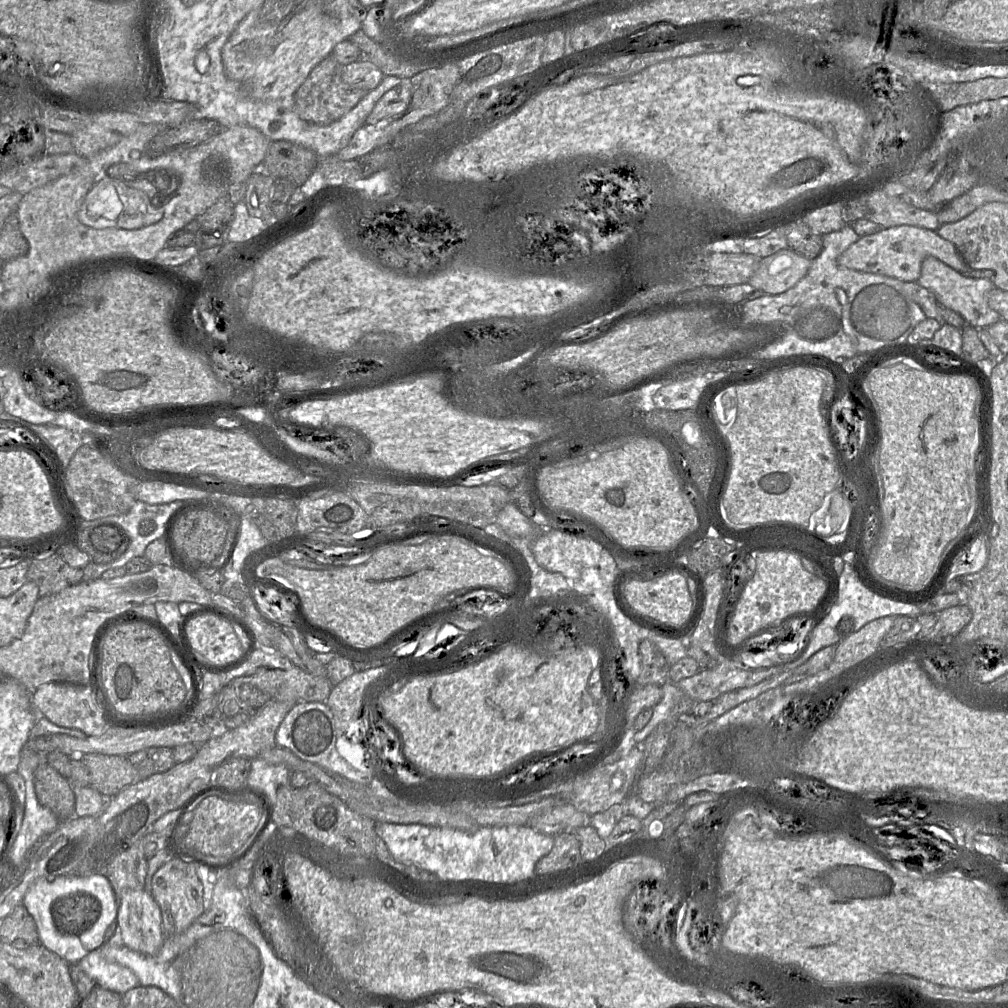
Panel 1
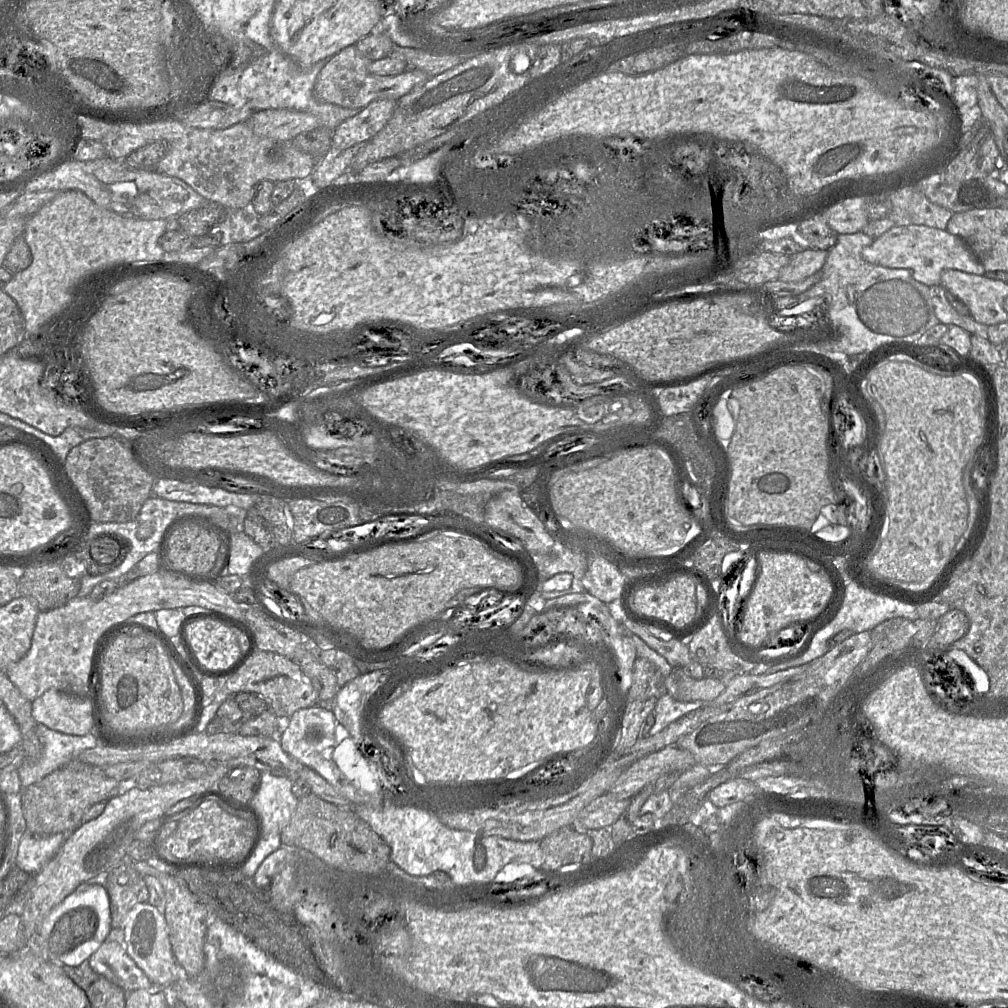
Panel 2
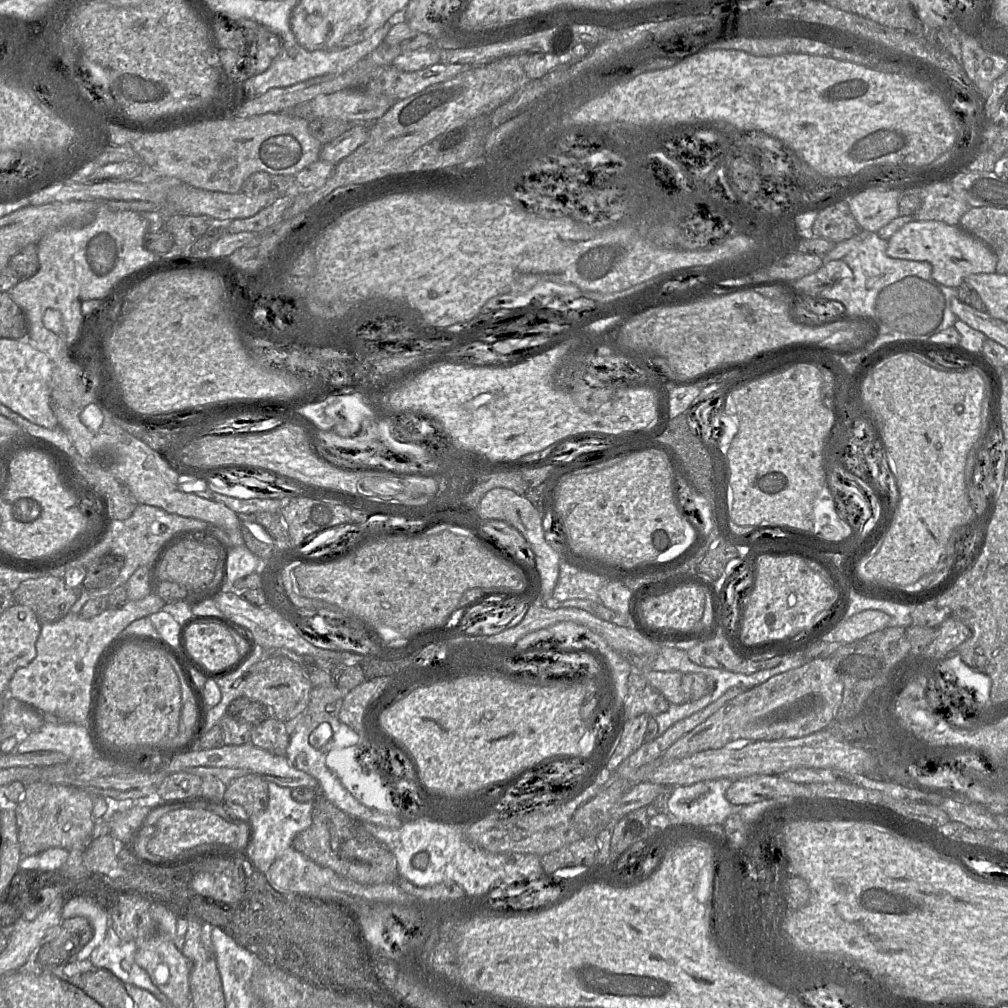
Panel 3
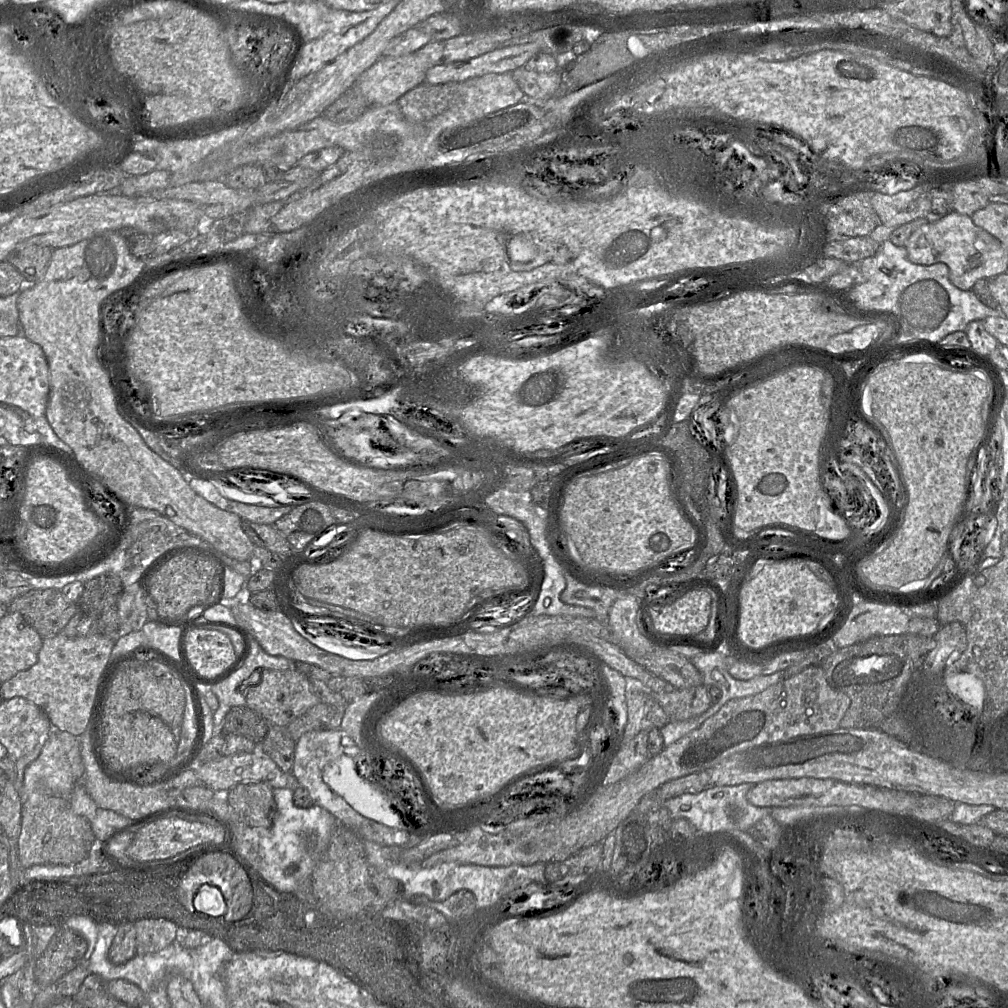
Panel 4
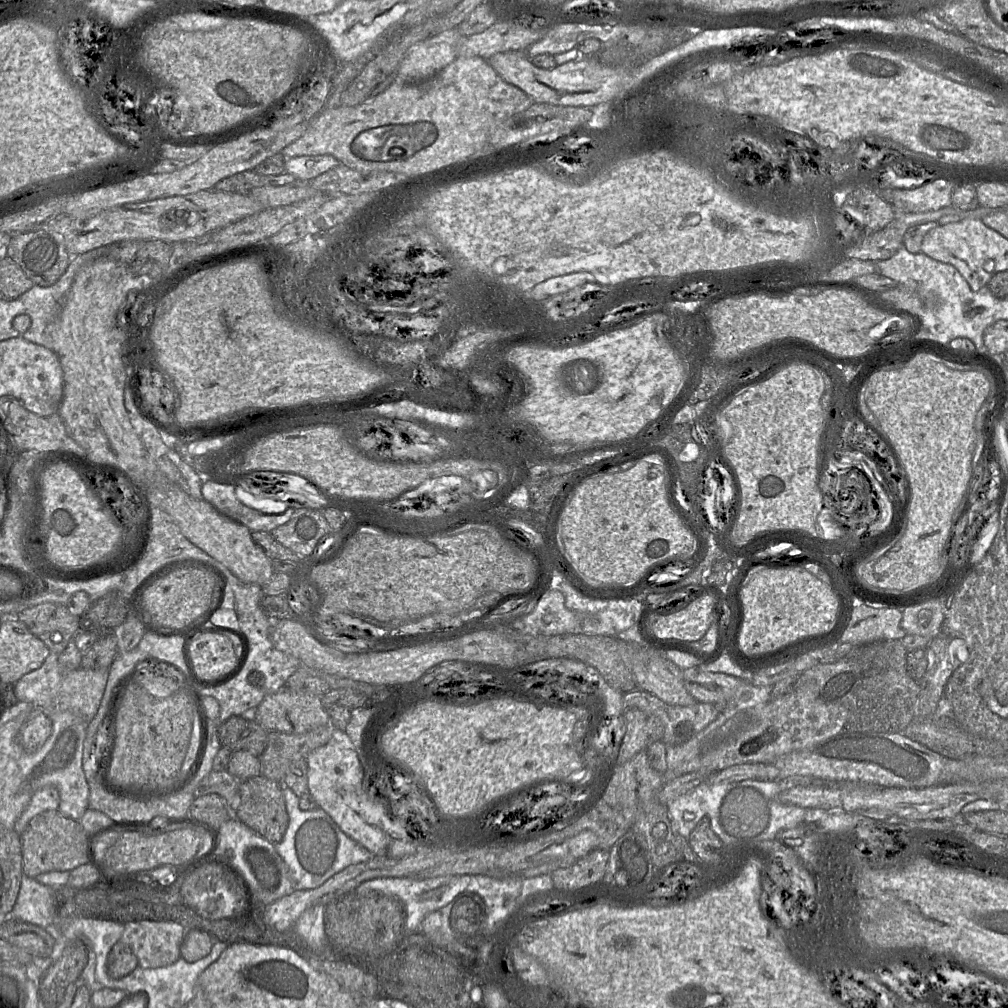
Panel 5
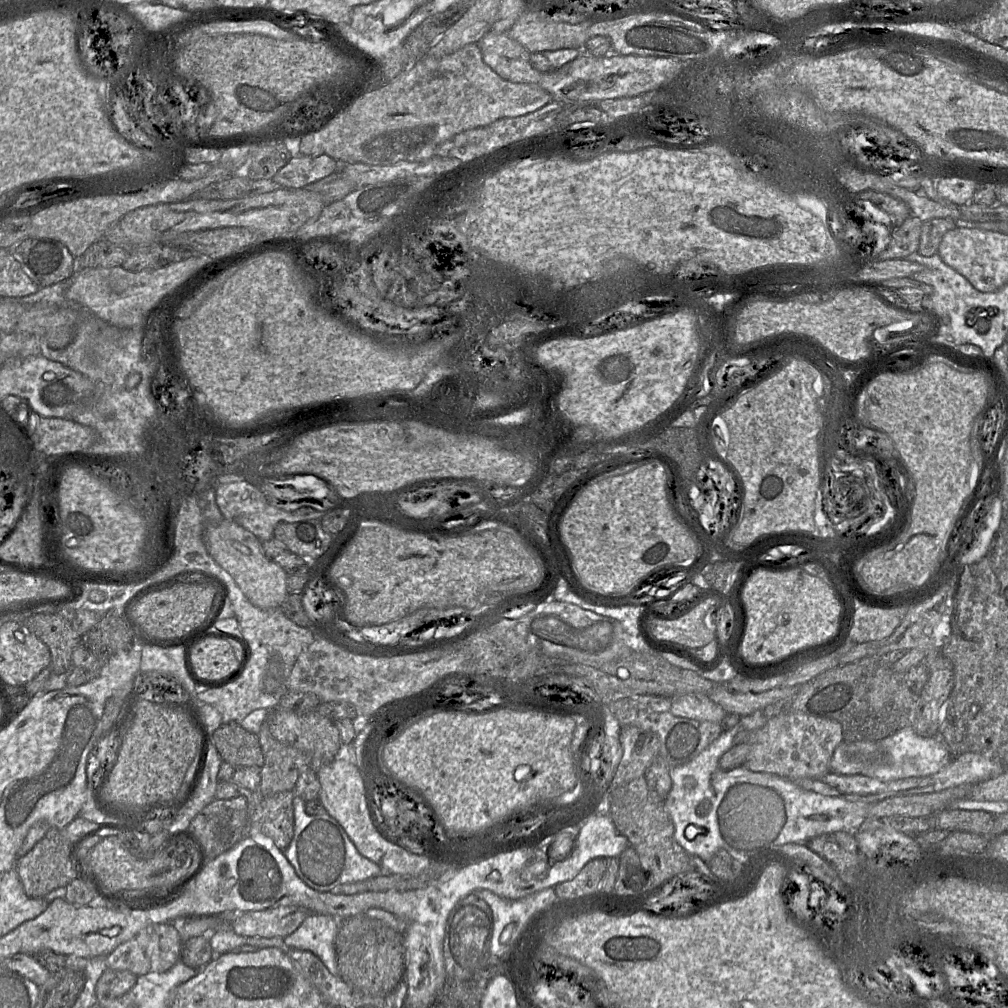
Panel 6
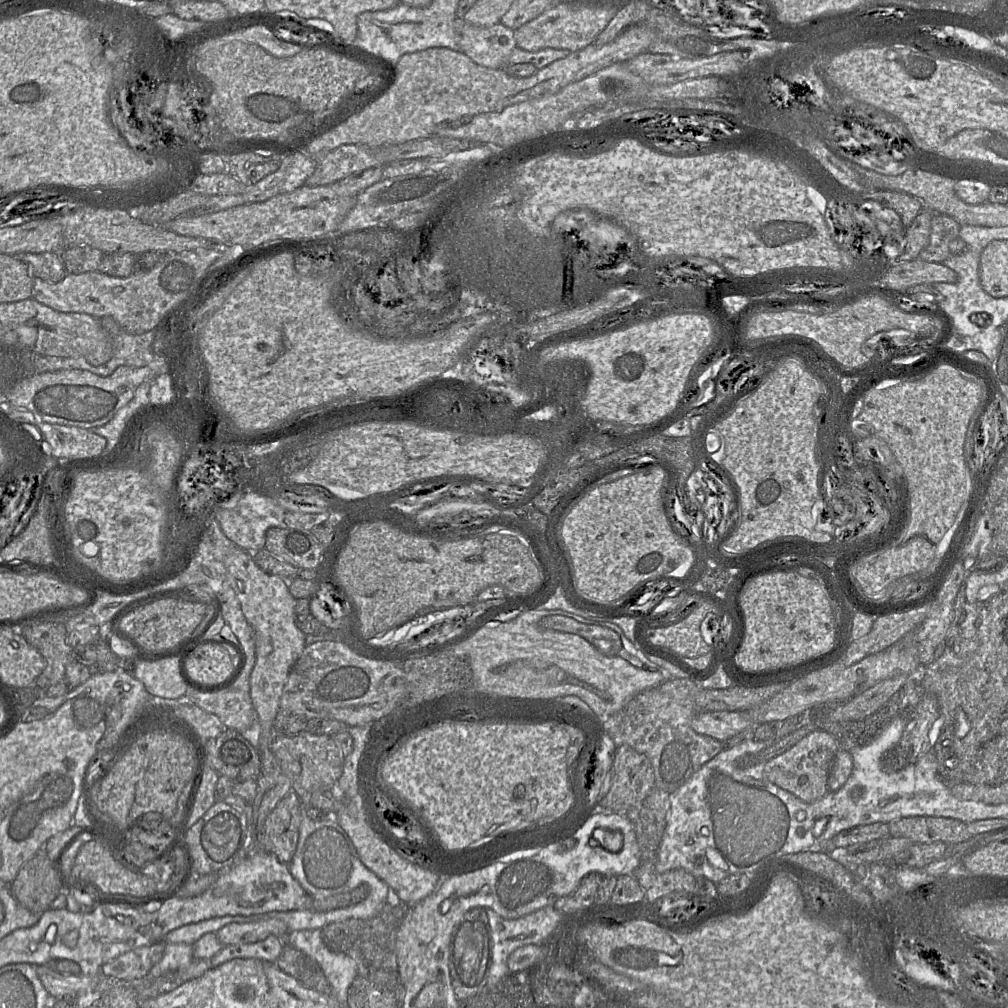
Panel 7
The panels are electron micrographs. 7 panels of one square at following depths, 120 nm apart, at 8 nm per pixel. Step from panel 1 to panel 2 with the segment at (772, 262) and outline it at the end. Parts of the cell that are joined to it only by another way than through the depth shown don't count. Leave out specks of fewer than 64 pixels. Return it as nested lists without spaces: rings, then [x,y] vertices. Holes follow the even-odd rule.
[[[806,248],[790,257],[789,263],[780,270],[778,279],[786,282],[805,279],[822,269],[827,256],[826,250]]]

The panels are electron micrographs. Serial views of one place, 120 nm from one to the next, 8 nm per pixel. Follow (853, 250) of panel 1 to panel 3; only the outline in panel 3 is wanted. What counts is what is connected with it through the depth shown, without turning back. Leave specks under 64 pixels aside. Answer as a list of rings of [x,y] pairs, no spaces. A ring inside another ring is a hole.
[[[912,220],[905,224],[888,240],[886,254],[891,258],[930,263],[932,277],[950,288],[958,288],[969,275],[995,273],[998,262],[997,255],[987,244],[963,231],[959,225],[933,220]]]

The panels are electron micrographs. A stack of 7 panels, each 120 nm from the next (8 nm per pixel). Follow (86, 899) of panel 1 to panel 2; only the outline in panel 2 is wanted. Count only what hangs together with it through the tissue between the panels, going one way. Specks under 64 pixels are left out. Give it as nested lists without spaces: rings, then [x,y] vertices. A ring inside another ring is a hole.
[[[95,884],[86,889],[77,889],[57,905],[43,920],[40,931],[26,945],[24,950],[31,950],[41,958],[60,965],[79,966],[99,949],[107,940],[112,930],[111,903],[108,891],[103,885]]]

